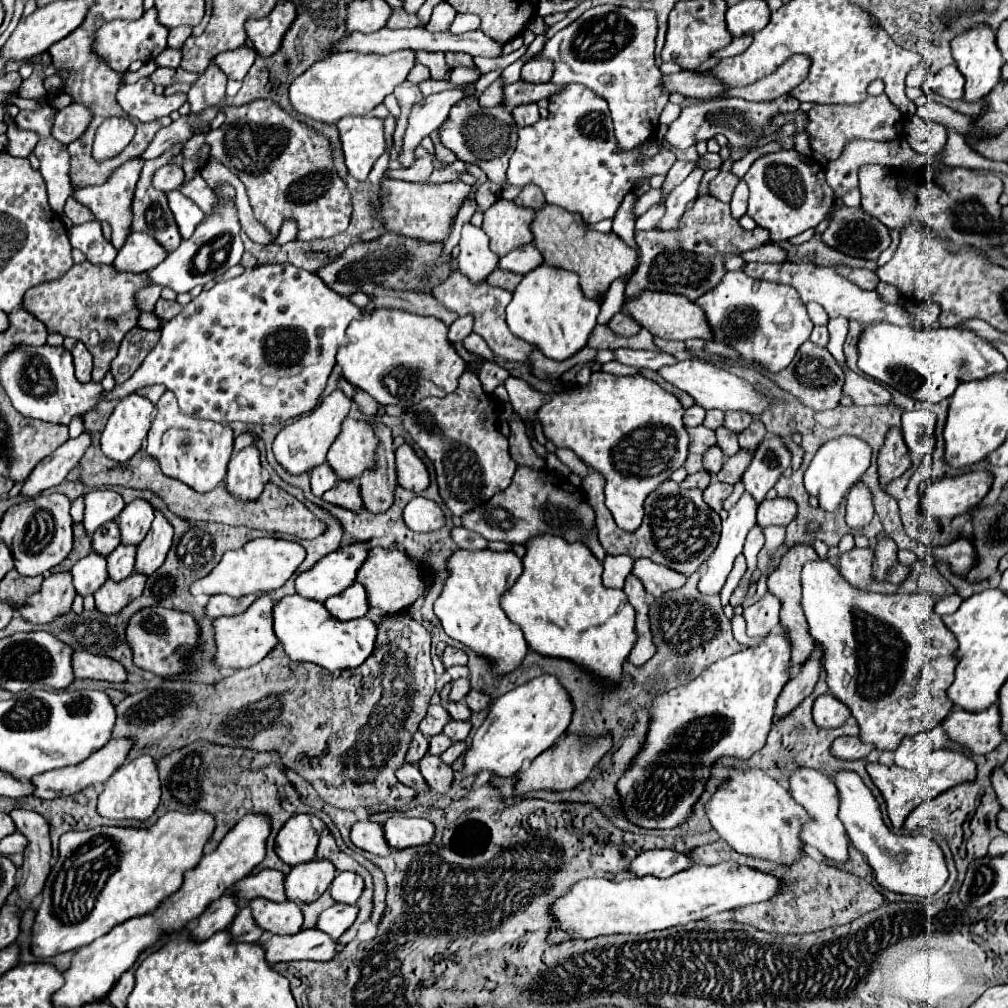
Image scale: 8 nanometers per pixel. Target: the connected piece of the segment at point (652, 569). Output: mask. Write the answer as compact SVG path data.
M636 560L632 574L644 584L646 592L654 600L660 600L662 594L666 594L670 590L678 590L686 584L686 576L682 576L674 570L666 570L650 560Z

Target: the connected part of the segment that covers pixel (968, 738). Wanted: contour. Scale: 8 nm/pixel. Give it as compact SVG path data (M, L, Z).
M992 704L982 712L966 712L956 708L942 726L950 740L960 742L974 754L992 752L1004 740L998 704Z

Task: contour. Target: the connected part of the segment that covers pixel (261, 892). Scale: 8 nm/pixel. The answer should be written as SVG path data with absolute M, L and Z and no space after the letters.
M262 870L260 874L250 874L232 886L232 894L240 904L246 904L254 898L266 898L270 902L284 902L282 894L282 880L284 874L278 870Z

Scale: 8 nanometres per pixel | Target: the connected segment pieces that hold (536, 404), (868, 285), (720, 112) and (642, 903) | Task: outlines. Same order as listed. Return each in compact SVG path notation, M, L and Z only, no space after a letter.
M508 378L504 382L508 394L510 394L510 404L514 408L514 412L522 418L522 420L534 420L536 410L546 404L550 400L550 394L542 394L532 390L524 380L520 378Z
M836 266L836 270L844 278L850 278L854 284L858 284L862 290L876 290L878 286L878 276L872 270L858 270L858 268L848 268L848 266Z
M788 94L780 96L774 102L748 102L742 98L728 98L728 100L708 100L708 102L698 102L692 104L688 108L682 110L682 114L668 126L668 132L664 136L664 140L678 150L686 150L694 144L698 144L700 140L708 142L710 138L714 138L716 134L724 134L730 140L730 146L752 146L752 140L758 138L764 130L764 126L770 122L770 118L774 114L786 114L786 112L794 112L798 110L800 102L794 102Z
M676 850L642 852L630 862L628 872L638 878L628 878L622 882L588 878L576 882L564 896L560 896L550 908L554 926L546 938L548 944L588 940L608 934L646 934L672 926L684 926L718 912L734 910L736 906L762 902L784 888L778 878L738 866L736 862L722 862L718 866L692 866L688 854Z

